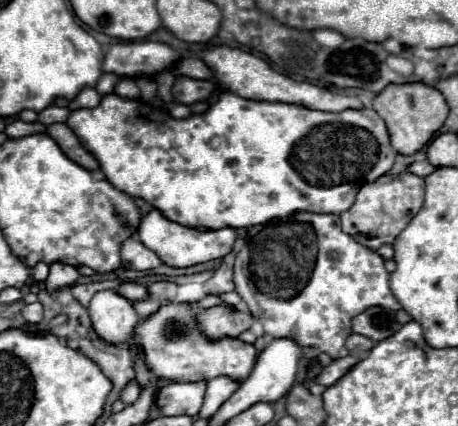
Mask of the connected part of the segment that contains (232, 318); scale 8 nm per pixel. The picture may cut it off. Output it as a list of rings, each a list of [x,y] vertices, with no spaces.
[[[210,307],[210,309],[202,309],[196,315],[196,321],[202,329],[202,333],[210,339],[210,341],[218,341],[222,337],[238,337],[240,333],[244,333],[250,323],[252,317],[248,313],[242,311],[234,311],[230,307]]]

